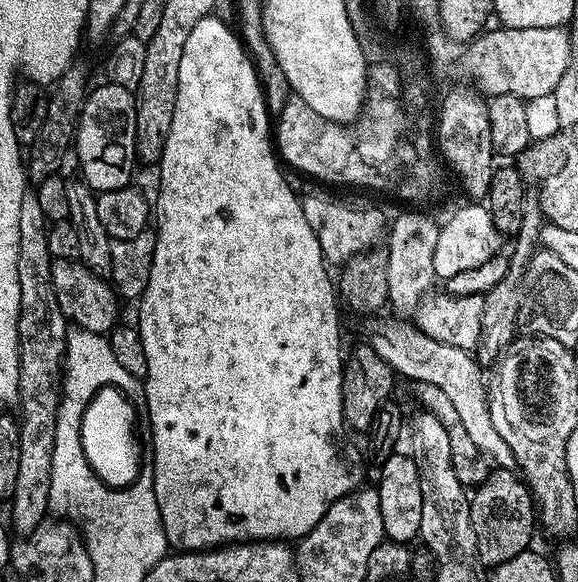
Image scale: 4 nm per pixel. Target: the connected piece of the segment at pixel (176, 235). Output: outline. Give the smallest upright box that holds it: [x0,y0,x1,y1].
[136,18,364,553]

